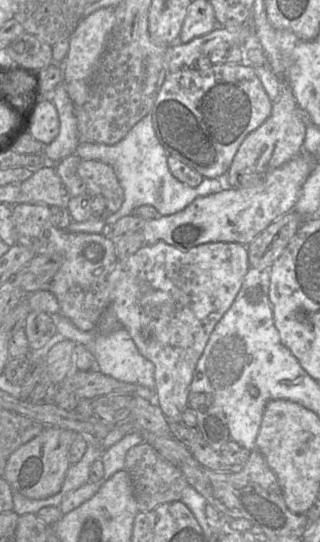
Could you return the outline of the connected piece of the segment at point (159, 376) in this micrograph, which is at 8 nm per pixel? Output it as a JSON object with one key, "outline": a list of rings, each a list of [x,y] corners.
{"outline":[[[164,242],[145,244],[126,259],[118,259],[108,277],[113,310],[121,327],[135,343],[139,353],[155,366],[154,401],[170,422],[180,422],[187,407],[190,384],[199,358],[212,331],[235,300],[249,270],[247,246],[214,242],[179,249]]]}

